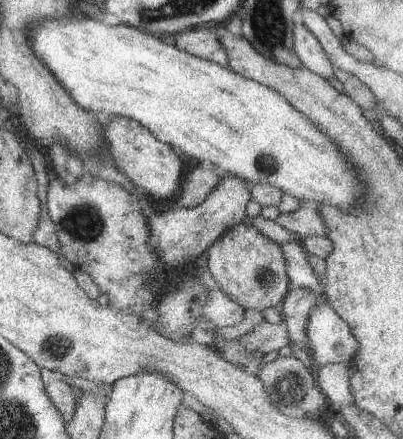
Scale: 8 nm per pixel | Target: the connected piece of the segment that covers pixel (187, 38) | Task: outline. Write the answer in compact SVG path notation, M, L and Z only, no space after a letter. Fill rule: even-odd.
M212 27L182 31L175 35L175 39L175 46L178 50L184 50L188 54L214 62L223 68L230 68L224 46L218 40L218 34L216 34L216 30L212 30Z

